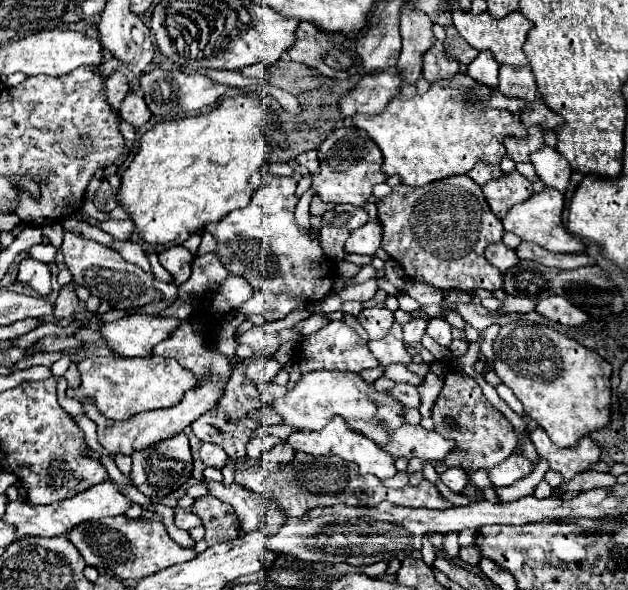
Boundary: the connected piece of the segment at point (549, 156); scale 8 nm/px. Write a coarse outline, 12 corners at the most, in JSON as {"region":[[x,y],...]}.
{"region":[[543,146],[531,158],[547,188],[567,190],[571,168],[559,152]]}

